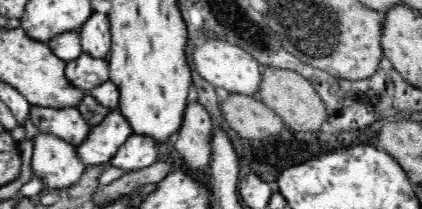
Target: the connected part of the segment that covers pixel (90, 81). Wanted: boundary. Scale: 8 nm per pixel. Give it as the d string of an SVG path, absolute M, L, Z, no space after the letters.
M82 53L65 66L67 80L78 89L89 91L109 80L109 61Z

